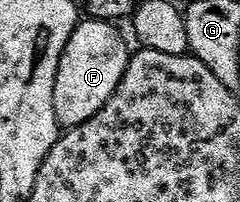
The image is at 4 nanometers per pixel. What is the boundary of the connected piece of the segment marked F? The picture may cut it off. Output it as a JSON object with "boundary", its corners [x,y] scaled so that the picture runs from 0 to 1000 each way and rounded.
{"boundary":[[[346,94],[317,129],[233,366],[233,584],[263,639],[288,644],[367,604],[483,465],[542,322],[550,238],[525,223],[488,114],[450,99]]]}

